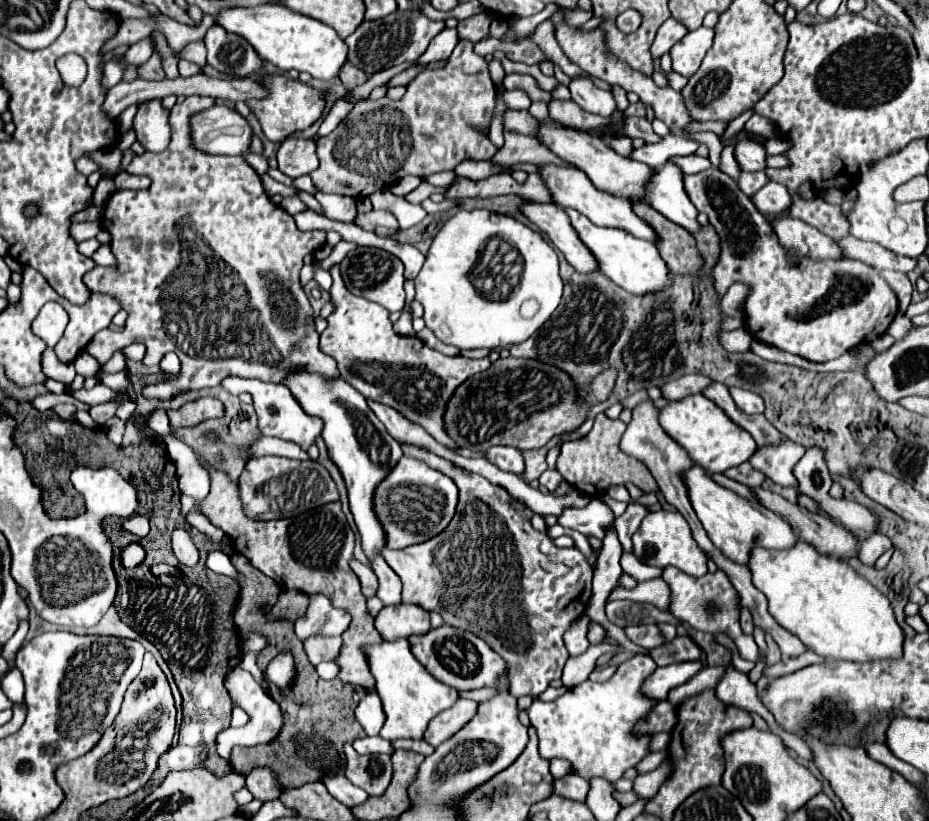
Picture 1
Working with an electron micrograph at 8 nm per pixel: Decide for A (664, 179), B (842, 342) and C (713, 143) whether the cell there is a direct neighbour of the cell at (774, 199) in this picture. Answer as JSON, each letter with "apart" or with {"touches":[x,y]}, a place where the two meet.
{"A":"apart","B":{"touches":[757,208]},"C":"apart"}

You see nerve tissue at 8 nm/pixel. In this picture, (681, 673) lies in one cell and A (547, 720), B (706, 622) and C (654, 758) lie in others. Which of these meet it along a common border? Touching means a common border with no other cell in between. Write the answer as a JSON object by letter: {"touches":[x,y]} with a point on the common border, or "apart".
{"A":{"touches":[644,693]},"B":"apart","C":"apart"}

